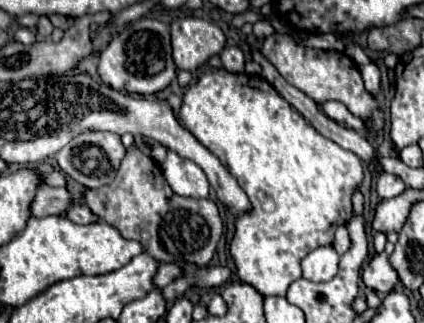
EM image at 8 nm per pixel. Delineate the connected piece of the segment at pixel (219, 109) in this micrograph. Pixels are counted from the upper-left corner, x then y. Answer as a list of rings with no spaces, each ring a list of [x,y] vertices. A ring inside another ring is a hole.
[[[211,69],[211,71],[205,71],[199,81],[185,91],[183,95],[183,105],[181,105],[181,113],[179,113],[179,119],[181,123],[229,169],[229,173],[237,179],[239,187],[247,193],[249,201],[251,201],[251,211],[243,213],[243,215],[237,215],[235,217],[235,235],[233,235],[233,241],[231,241],[231,257],[233,257],[233,263],[235,263],[235,271],[237,271],[237,277],[239,281],[243,283],[249,283],[249,285],[255,285],[255,289],[259,293],[263,293],[265,297],[267,295],[285,295],[287,287],[301,277],[301,259],[305,257],[305,253],[321,247],[321,245],[333,245],[333,237],[335,237],[335,229],[339,225],[347,225],[351,219],[353,219],[353,193],[361,189],[361,183],[363,183],[363,163],[361,159],[351,153],[351,151],[345,151],[343,147],[339,147],[337,143],[325,139],[317,129],[313,129],[311,123],[307,123],[303,119],[301,113],[293,111],[293,107],[261,77],[257,75],[247,75],[247,73],[227,73],[225,69]]]

